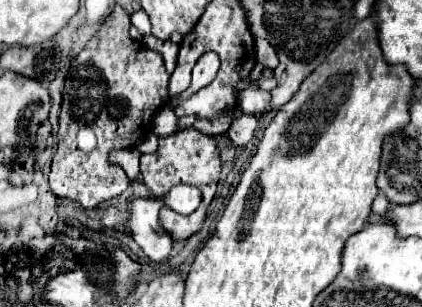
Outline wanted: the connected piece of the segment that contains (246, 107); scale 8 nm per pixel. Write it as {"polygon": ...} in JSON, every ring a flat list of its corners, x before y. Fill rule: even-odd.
{"polygon":[[245,88,243,96,239,96,239,106,247,116,263,114,269,104,271,104,271,94,261,88]]}

